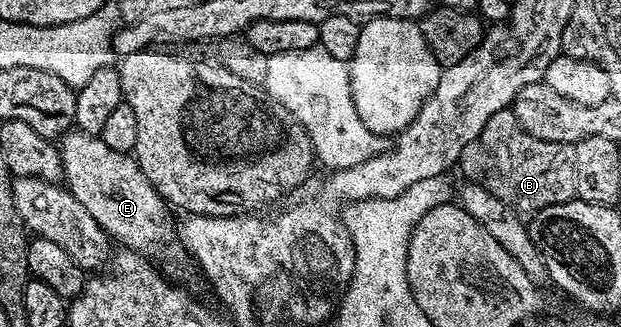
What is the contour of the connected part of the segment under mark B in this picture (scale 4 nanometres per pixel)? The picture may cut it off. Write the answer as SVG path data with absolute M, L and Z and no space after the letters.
M511 108L494 112L486 128L466 144L458 163L469 183L476 183L508 204L521 216L535 216L542 208L570 202L576 198L574 145L530 136Z

